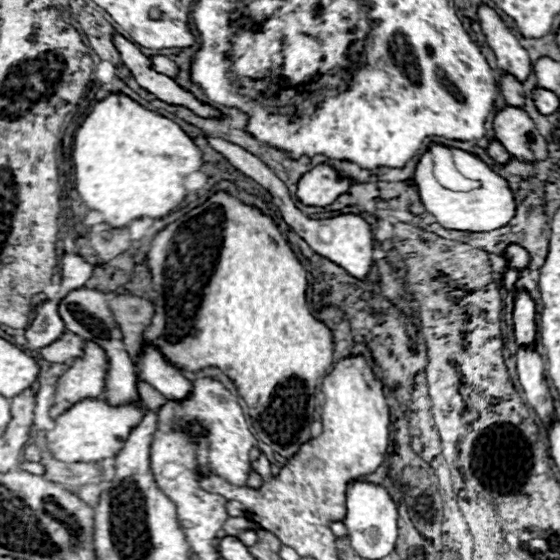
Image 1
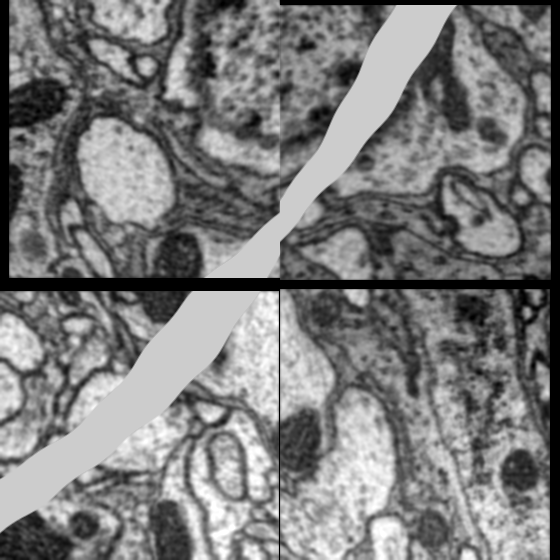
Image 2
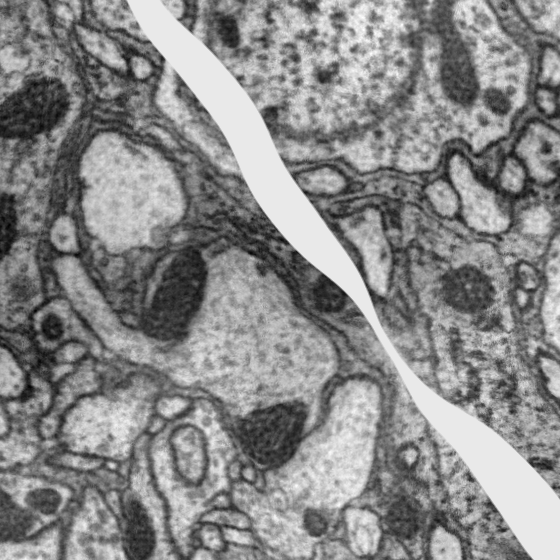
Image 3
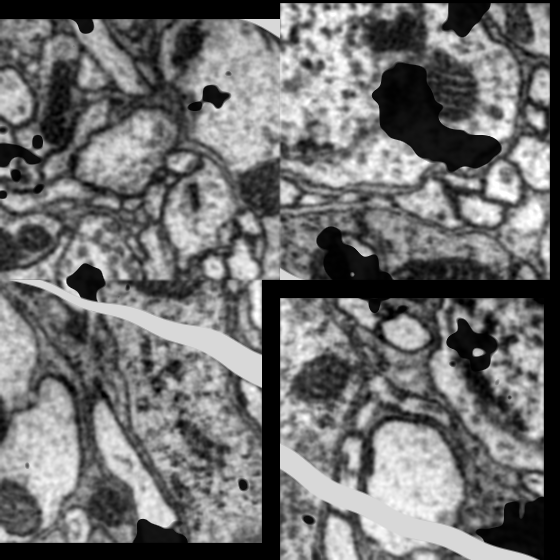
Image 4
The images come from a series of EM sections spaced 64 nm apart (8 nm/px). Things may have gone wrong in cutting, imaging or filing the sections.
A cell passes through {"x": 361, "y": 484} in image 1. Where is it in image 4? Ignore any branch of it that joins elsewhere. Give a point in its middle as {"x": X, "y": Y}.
{"x": 78, "y": 530}

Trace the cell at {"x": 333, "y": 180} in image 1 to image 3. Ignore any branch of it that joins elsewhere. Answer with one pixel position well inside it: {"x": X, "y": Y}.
{"x": 319, "y": 181}

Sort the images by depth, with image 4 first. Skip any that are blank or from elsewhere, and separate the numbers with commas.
4, 3, 2, 1

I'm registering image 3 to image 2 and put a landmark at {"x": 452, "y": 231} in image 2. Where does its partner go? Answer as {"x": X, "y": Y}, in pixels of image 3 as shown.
{"x": 453, "y": 205}

